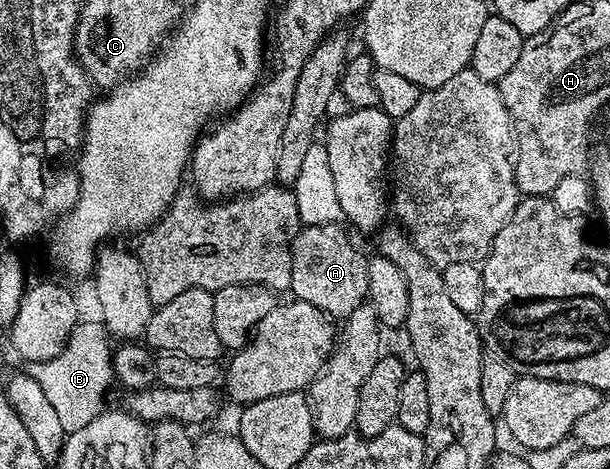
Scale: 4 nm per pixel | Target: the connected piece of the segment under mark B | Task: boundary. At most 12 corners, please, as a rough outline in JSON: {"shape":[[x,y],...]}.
{"shape":[[79,321],[54,358],[31,362],[67,434],[107,409],[115,385],[101,321]]}

